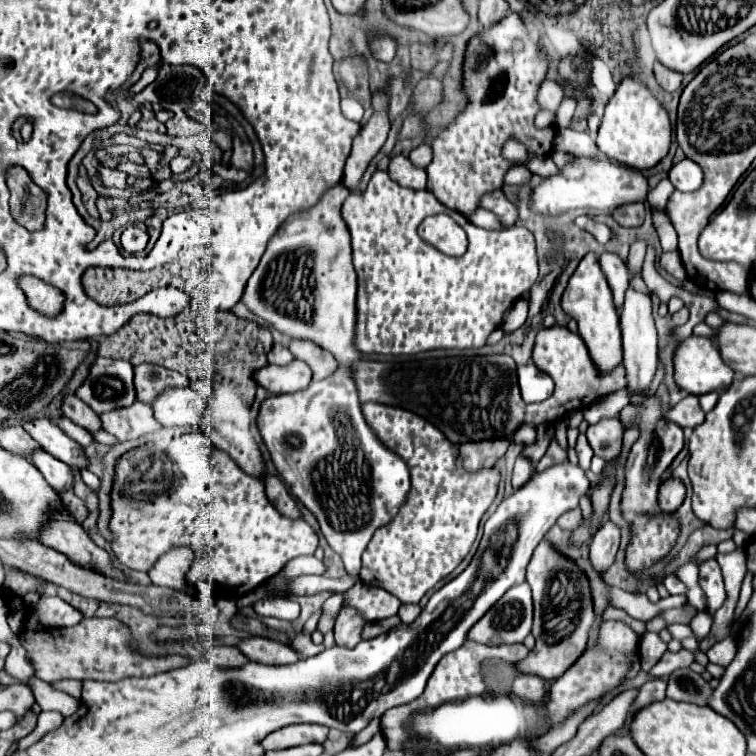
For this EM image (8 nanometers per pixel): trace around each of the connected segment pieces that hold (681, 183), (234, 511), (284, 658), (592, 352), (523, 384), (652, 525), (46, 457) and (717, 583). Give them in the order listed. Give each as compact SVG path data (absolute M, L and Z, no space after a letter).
M683 159L683 161L679 161L677 165L671 167L669 181L679 191L695 191L703 183L703 171L695 161Z
M201 421L197 429L164 425L155 432L153 439L159 445L146 443L144 438L119 442L125 443L125 449L115 457L117 461L111 463L111 467L115 467L109 519L109 529L113 533L111 549L125 567L149 571L159 555L167 553L169 549L191 547L195 561L189 569L189 585L199 585L199 581L213 587L221 585L221 589L239 589L245 585L245 593L251 593L267 579L277 575L293 557L315 553L317 533L309 527L309 523L303 517L291 519L281 515L269 503L263 481L245 475L245 471L227 453L219 451L217 445L213 445L213 439L203 435Z
M269 637L245 639L239 649L249 661L257 661L261 665L289 665L297 661L297 653L289 645Z
M587 253L575 273L571 275L565 293L561 297L563 311L571 315L579 323L579 335L585 341L589 349L589 357L593 357L593 363L601 373L611 373L617 369L617 365L623 361L623 349L621 349L621 329L619 329L619 315L613 305L613 293L607 285L607 279L599 267L599 259L595 253Z
M533 363L517 367L519 373L519 387L521 387L521 397L525 403L537 403L545 401L553 393L553 379L539 371Z
M651 397L645 407L625 407L621 411L621 423L635 421L641 429L641 437L631 447L627 465L625 465L625 483L623 483L623 497L621 497L621 515L629 523L631 529L631 541L625 549L625 567L635 577L641 577L643 571L647 571L651 565L663 561L669 551L673 549L677 535L679 535L679 521L671 513L661 511L657 505L657 489L661 483L661 475L667 471L667 467L673 463L673 459L683 449L683 431L679 425L671 421L663 421L661 413L661 401L657 397Z
M37 449L37 451L31 451L29 455L25 455L27 461L31 461L39 471L41 475L45 477L45 481L55 489L55 491L63 491L63 489L71 489L73 487L73 475L69 471L69 467L55 459L53 455Z
M715 559L703 561L699 565L699 583L707 595L707 611L715 613L723 603L725 603L725 587L723 587L723 577L721 577L721 567Z

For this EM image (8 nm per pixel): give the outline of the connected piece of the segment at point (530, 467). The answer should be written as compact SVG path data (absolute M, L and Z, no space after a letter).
M517 457L517 461L515 461L515 469L513 469L513 489L519 489L519 487L523 487L531 477L535 475L535 465L531 463L531 459L527 459L527 457Z

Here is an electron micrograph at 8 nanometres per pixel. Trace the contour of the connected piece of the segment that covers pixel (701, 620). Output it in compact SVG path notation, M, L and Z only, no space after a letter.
M699 611L699 613L691 619L689 625L691 625L693 633L695 633L699 639L703 639L703 637L707 637L709 631L711 631L711 617L709 617L709 613Z

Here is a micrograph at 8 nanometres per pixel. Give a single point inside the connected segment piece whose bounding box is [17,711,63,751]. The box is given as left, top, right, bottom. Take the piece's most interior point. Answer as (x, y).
(48, 720)

